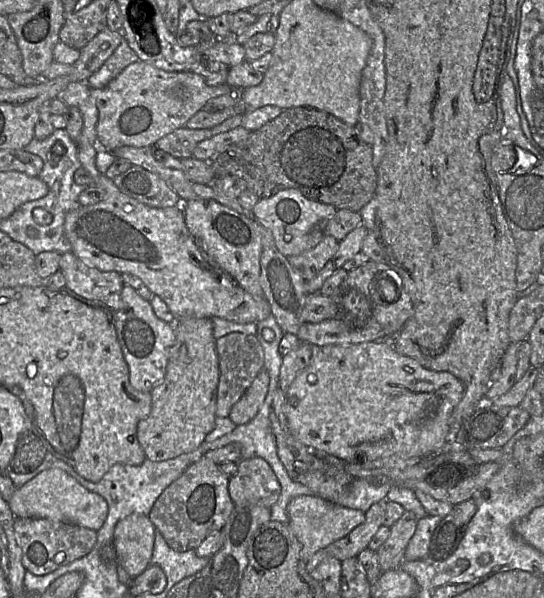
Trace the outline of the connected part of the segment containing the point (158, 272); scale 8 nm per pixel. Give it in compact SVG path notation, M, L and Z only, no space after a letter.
M71 82L62 91L60 98L68 107L77 107L83 118L83 127L77 142L77 153L81 166L92 176L95 187L105 191L105 197L100 202L82 206L69 211L65 216L65 235L71 244L71 252L88 265L100 271L116 271L128 273L142 280L145 286L160 297L177 319L196 317L219 317L239 324L257 323L269 317L271 309L268 301L262 297L254 297L242 289L227 273L225 273L211 258L207 261L202 256L202 248L187 229L181 206L154 208L122 193L111 178L100 173L95 164L99 148L96 134L98 109L95 100L90 95L90 87L86 82Z

